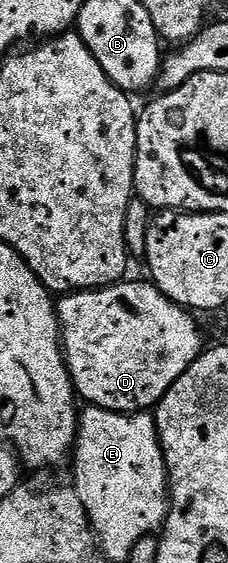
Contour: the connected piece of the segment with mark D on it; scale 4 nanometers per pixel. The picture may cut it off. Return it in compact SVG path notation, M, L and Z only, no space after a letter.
M124 279L114 285L104 285L101 289L88 289L78 293L68 293L60 296L57 301L57 312L59 315L59 332L61 334L61 348L67 363L67 369L71 373L71 382L75 385L75 392L80 398L87 400L88 406L97 409L108 409L114 413L142 413L144 411L154 410L162 397L167 394L169 387L181 375L185 375L187 368L199 357L205 348L203 342L203 333L199 330L199 325L195 322L196 314L171 301L162 291L157 288L150 280L131 281Z

